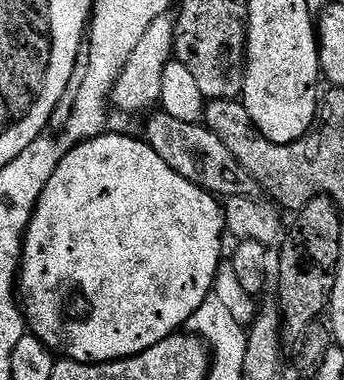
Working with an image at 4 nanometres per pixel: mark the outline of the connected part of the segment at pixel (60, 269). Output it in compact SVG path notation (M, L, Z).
M107 132L98 138L88 138L85 142L71 145L56 172L52 172L52 180L44 188L40 200L34 209L30 226L26 230L26 241L22 244L22 265L20 267L20 290L26 293L24 301L24 317L29 333L57 352L63 359L71 362L119 362L121 358L135 358L148 348L160 344L170 334L179 333L186 321L204 304L204 300L214 288L214 277L222 255L222 234L227 233L224 206L217 197L196 184L184 180L141 137L129 138L126 134Z

